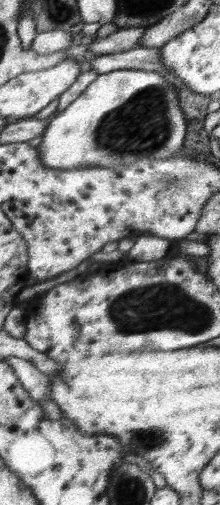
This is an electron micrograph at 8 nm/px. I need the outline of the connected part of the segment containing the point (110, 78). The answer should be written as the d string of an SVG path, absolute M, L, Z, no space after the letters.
M122 69L98 75L72 104L53 117L36 149L40 151L40 161L54 169L129 165L144 156L166 159L181 154L186 130L188 125L180 109L178 93L164 75L144 69Z

